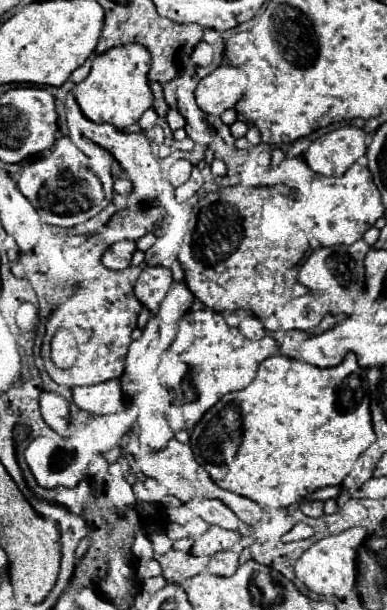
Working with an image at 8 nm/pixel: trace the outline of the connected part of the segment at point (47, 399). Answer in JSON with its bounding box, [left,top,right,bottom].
[38,391,68,433]

